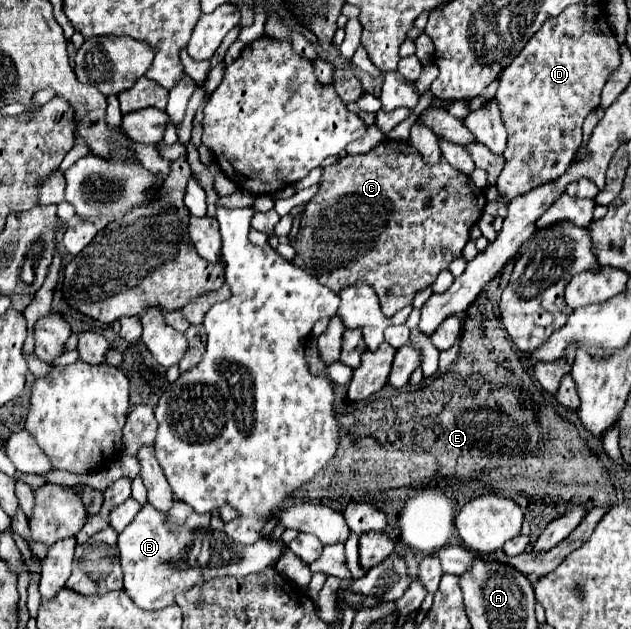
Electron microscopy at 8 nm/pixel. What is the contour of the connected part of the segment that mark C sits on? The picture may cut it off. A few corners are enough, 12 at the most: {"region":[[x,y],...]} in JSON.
{"region":[[403,141],[323,167],[293,265],[385,317],[457,259],[485,193]]}

